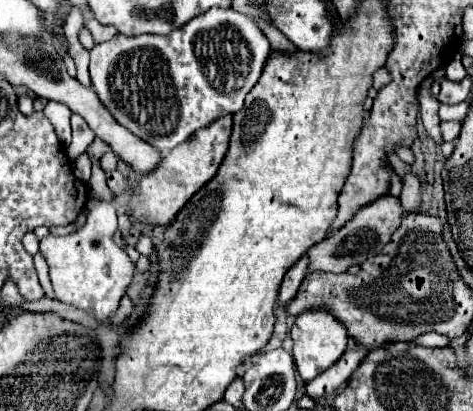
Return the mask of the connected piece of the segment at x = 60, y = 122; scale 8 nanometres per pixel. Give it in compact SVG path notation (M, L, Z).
M49 101L43 113L54 126L61 143L67 147L72 140L72 129L70 124L70 118L72 116L71 110L62 103Z

